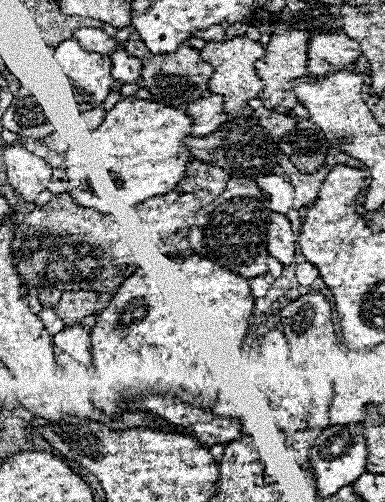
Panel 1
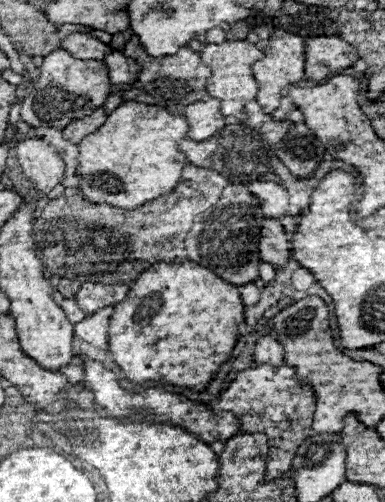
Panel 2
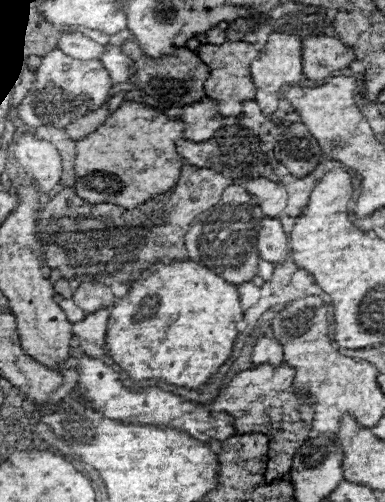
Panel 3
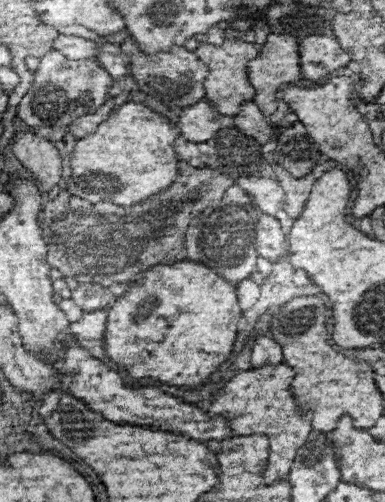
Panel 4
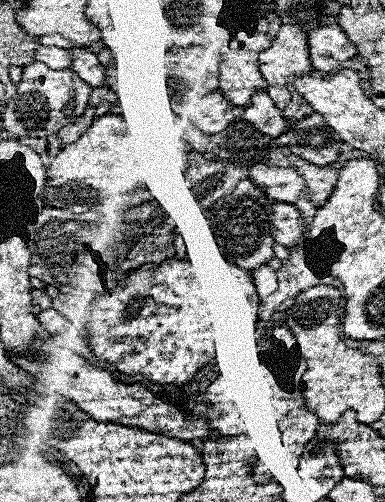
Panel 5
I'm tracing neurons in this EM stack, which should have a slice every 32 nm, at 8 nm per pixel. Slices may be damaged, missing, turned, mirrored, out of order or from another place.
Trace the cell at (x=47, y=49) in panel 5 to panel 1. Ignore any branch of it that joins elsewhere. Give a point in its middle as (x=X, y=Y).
(x=98, y=41)

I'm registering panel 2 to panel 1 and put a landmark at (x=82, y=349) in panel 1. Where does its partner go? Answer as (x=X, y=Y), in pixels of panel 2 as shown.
(x=101, y=339)

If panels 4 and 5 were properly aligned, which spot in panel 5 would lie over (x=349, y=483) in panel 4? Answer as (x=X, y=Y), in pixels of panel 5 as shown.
(x=354, y=477)

